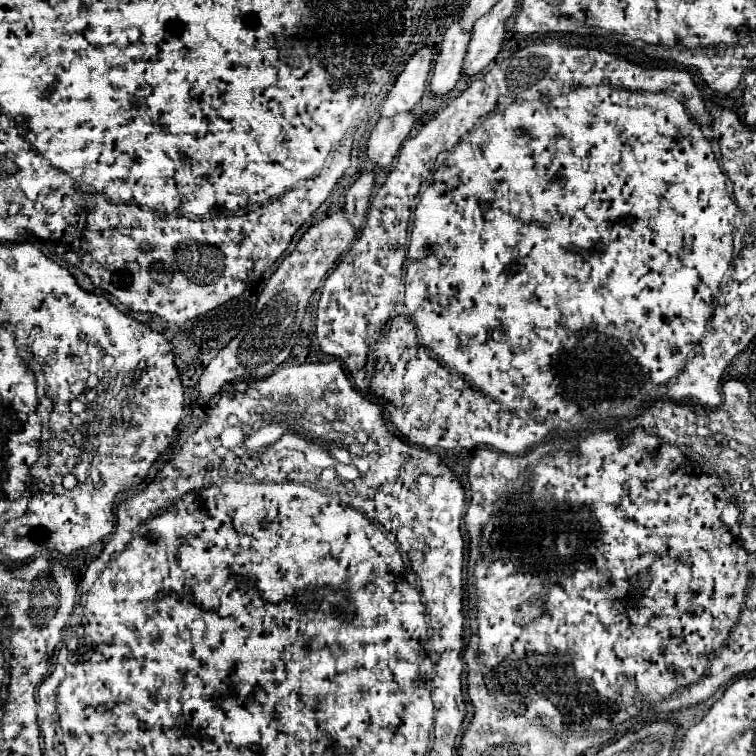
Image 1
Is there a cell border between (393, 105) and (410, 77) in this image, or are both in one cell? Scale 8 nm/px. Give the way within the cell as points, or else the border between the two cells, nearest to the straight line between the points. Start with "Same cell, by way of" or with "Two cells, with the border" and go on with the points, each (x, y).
Same cell, by way of (403, 91)

